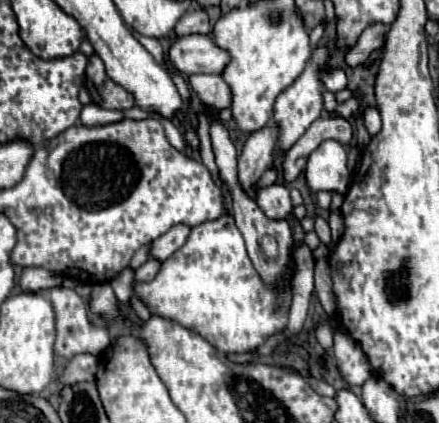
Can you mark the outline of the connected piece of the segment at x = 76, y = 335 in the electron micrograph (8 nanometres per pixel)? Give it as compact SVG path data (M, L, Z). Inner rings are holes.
M53 287L47 291L49 299L53 303L53 311L55 311L55 327L57 327L57 339L55 339L55 353L71 359L77 353L91 353L91 355L99 355L109 347L109 333L105 327L93 327L89 325L87 319L87 307L85 301L67 287Z

